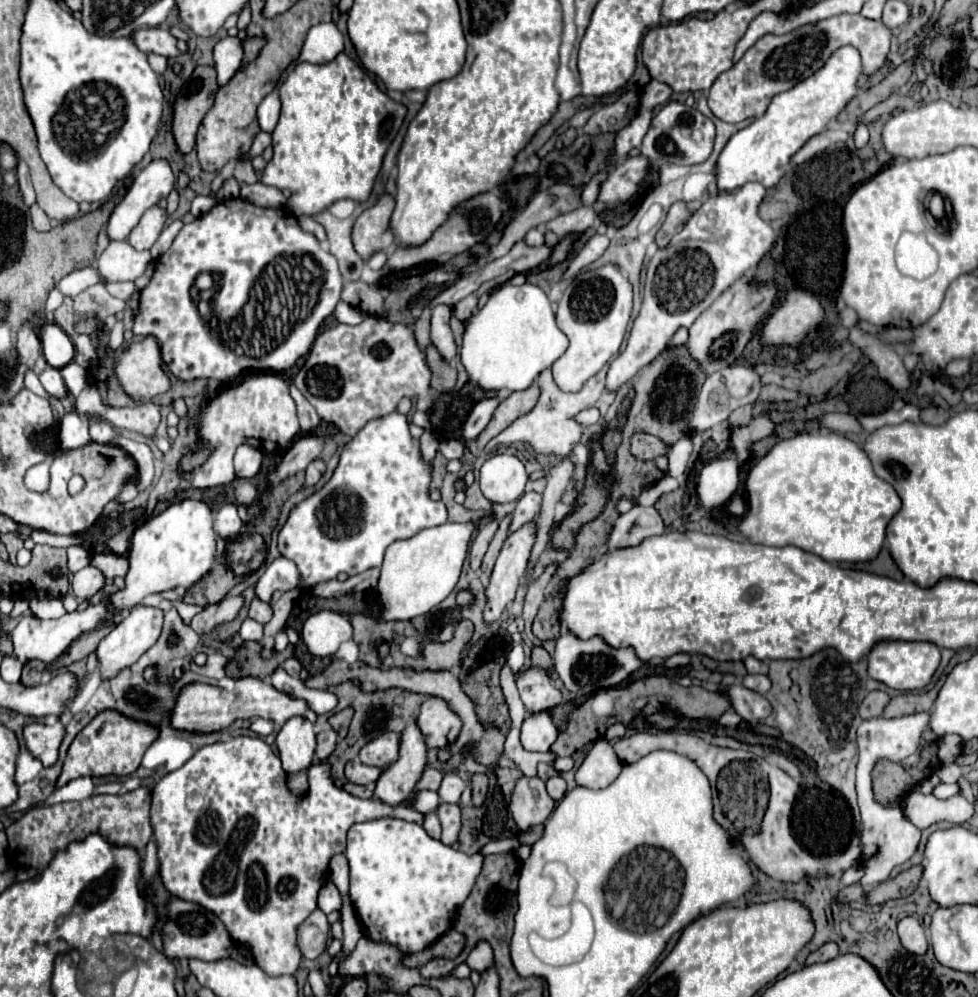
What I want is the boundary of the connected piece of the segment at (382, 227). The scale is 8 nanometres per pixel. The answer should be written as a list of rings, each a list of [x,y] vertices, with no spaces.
[[[384,194],[372,208],[364,210],[352,230],[352,244],[360,258],[366,262],[372,254],[380,250],[388,250],[394,242],[394,234],[390,230],[390,214],[394,210],[394,198]]]

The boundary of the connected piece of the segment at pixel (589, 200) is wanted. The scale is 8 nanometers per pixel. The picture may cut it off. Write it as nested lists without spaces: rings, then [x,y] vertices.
[[[604,172],[602,174],[598,174],[598,178],[592,178],[588,184],[586,184],[586,188],[584,188],[584,204],[594,204],[596,202],[596,196],[598,196],[598,186],[600,186],[600,182],[604,180]]]

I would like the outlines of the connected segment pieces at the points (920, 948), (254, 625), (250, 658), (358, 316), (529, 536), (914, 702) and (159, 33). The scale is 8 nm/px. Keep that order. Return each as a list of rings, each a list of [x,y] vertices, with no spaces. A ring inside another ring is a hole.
[[[912,916],[902,918],[898,922],[898,936],[902,940],[902,946],[906,950],[910,950],[912,954],[926,954],[926,950],[930,946],[922,924],[916,918],[912,918]]]
[[[246,618],[238,633],[244,641],[260,641],[264,636],[264,625]]]
[[[246,642],[246,644],[240,648],[240,652],[234,656],[234,662],[236,662],[238,666],[230,662],[230,666],[228,666],[228,676],[232,676],[232,678],[236,676],[236,678],[238,678],[238,672],[240,672],[242,678],[246,678],[246,676],[254,676],[254,678],[260,678],[260,680],[270,678],[270,676],[274,674],[274,670],[276,670],[278,666],[282,666],[284,660],[288,660],[288,658],[294,656],[294,646],[290,644],[290,646],[288,646],[286,650],[282,650],[282,652],[274,650],[272,658],[262,658],[260,652],[262,652],[262,644],[260,644],[260,642]]]
[[[340,302],[338,306],[336,306],[336,318],[338,318],[338,322],[344,322],[344,324],[360,324],[362,320],[366,320],[368,318],[368,314],[362,314],[360,310],[354,310],[350,304],[346,304],[346,302]]]
[[[528,522],[518,532],[510,534],[500,550],[490,584],[486,588],[488,606],[484,612],[486,622],[494,622],[516,596],[520,578],[528,570],[528,560],[536,542],[536,522]]]
[[[936,688],[922,692],[922,694],[900,694],[888,702],[884,708],[884,718],[896,718],[896,716],[906,716],[906,714],[916,714],[916,712],[928,712],[934,704],[936,698]]]
[[[140,28],[140,30],[136,30],[134,44],[142,52],[162,54],[166,58],[176,58],[180,54],[180,50],[176,46],[176,38],[168,30],[162,30],[162,28]]]

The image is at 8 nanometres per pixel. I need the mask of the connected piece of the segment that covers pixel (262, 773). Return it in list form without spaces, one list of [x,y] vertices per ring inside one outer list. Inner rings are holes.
[[[236,736],[200,748],[182,768],[160,778],[152,792],[152,828],[164,886],[170,894],[214,912],[226,924],[232,940],[246,946],[256,964],[270,976],[294,974],[298,970],[296,930],[316,910],[318,890],[326,882],[328,860],[344,852],[346,832],[354,822],[394,816],[424,824],[424,814],[412,808],[388,806],[374,798],[362,800],[346,794],[334,784],[330,770],[328,762],[310,766],[310,790],[304,796],[294,796],[286,786],[286,772],[272,748],[260,738]]]

